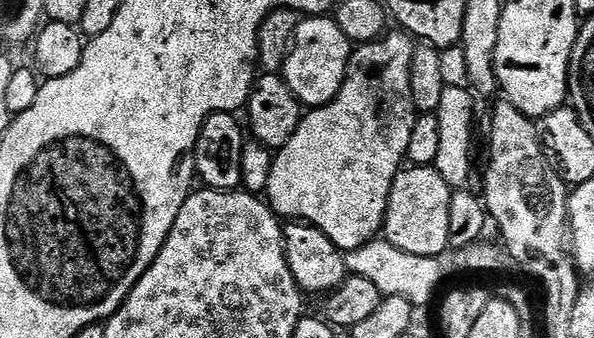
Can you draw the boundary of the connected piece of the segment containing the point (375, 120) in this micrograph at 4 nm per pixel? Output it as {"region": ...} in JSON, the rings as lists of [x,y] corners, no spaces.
{"region":[[[388,32],[375,42],[362,43],[352,53],[341,92],[329,105],[304,113],[293,140],[277,151],[273,172],[269,172],[265,198],[280,219],[316,226],[344,252],[361,249],[382,231],[393,180],[404,169],[407,158],[417,117],[411,91],[411,65],[417,46],[406,33],[398,33]]]}

